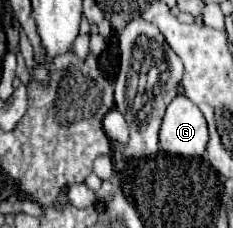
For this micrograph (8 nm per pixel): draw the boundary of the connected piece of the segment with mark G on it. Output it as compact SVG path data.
M177 94L167 106L161 130L159 146L169 154L197 158L207 148L207 122L201 110L183 94Z

